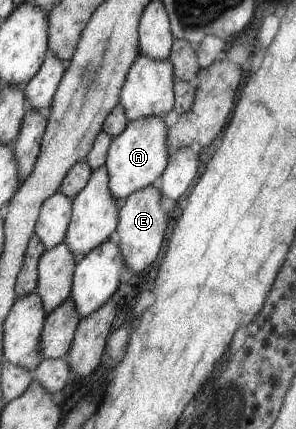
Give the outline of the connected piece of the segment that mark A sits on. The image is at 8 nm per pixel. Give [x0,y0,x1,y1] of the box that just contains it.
[105,117,169,202]

